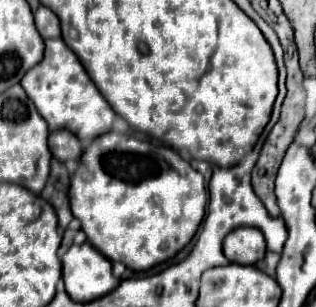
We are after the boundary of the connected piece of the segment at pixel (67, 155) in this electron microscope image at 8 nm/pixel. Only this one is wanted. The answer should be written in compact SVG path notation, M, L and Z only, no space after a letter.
M60 129L58 133L52 133L48 139L50 151L60 161L78 161L82 157L82 143L74 133L66 133L66 129Z

